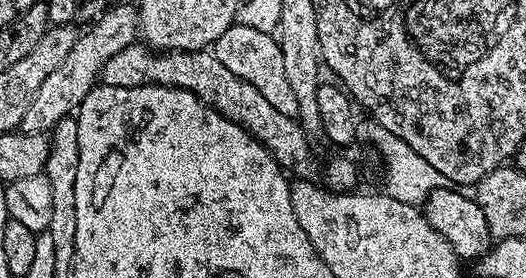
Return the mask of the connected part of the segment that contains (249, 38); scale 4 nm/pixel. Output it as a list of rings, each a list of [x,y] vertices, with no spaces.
[[[234,24],[219,36],[212,44],[212,52],[230,72],[235,72],[247,84],[252,84],[267,101],[279,108],[279,112],[296,115],[299,100],[295,100],[295,91],[287,80],[287,71],[283,68],[283,52],[272,33],[261,32],[256,28]]]

